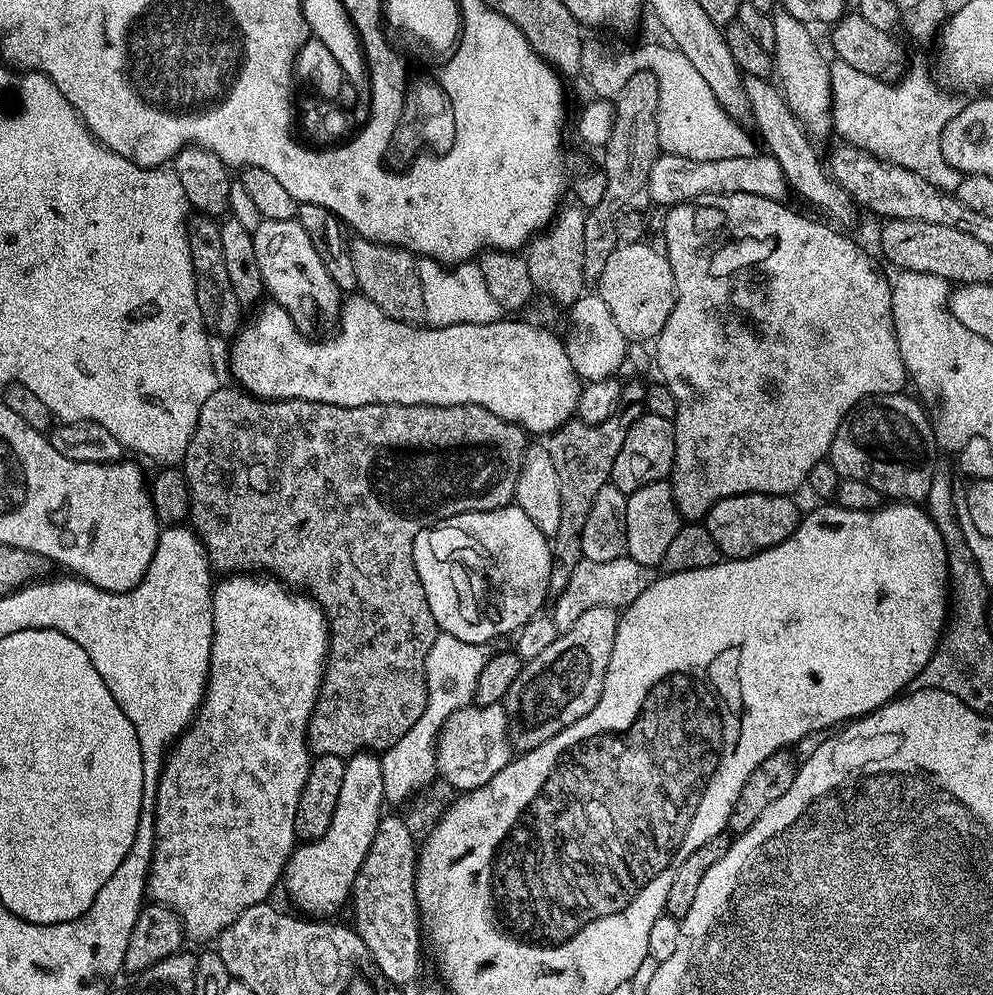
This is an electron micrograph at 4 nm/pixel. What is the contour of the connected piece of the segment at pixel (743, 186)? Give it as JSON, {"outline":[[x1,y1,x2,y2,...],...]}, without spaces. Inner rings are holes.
{"outline":[[663,153,650,166,648,199,654,205,675,206,697,198,729,196,735,192,758,194,762,198,783,201,790,192,788,179,783,170,778,170,780,163,767,154,753,154,742,158,722,158,721,160,695,160,678,154]]}

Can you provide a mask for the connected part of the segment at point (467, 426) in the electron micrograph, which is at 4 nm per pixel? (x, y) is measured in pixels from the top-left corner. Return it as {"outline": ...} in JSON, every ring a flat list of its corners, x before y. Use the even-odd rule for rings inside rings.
{"outline":[[217,387,210,398,206,398,206,403,202,405,202,414,198,414,198,426,188,443,188,449,182,461,182,471,188,481,188,499,190,501,190,524,197,536,204,544,204,552,208,555,208,562,213,569,220,574,267,574,289,586,295,586,300,590,307,590,312,599,320,605,324,611,324,617,328,620,328,663,324,665,324,680,320,684,320,696,316,699,316,709,312,711,312,717,308,723,308,746,316,756,342,756,350,757,355,752,367,752,369,750,380,754,384,749,394,746,414,722,418,722,418,717,426,710,428,701,428,691,426,690,426,654,430,654,430,646,434,646,434,638,438,634,436,619,434,614,430,614,430,606,426,598,426,590,422,590,422,582,418,578,418,570,414,566,414,542,416,536,423,528,430,528,437,524,439,520,445,520,458,514,467,512,481,512,482,510,494,510,504,508,513,503,516,494,516,483,520,466,524,463,524,453,526,451,526,433,519,424,511,424,509,420,498,418,498,414,490,414,482,406,473,404,459,404,458,406,430,406,429,404,367,404,366,406,334,406,326,402,310,402,309,400,262,400,259,396,251,396,249,392,241,390,239,387,232,388]]}

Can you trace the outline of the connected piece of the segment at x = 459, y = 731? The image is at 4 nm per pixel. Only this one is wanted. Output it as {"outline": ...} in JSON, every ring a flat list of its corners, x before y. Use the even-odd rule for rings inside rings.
{"outline":[[503,703,469,706,458,710,445,722,436,741,436,770,457,793,473,792,486,786,498,770,513,759,514,749,508,739,508,715]]}

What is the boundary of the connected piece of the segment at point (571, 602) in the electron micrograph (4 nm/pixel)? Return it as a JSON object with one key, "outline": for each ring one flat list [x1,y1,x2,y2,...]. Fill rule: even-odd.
{"outline":[[627,554,614,558,614,562,590,562,582,559,574,566,574,574,570,574,570,582,566,582,566,590,555,597,556,604,550,609,550,615,557,633,570,630,582,614,591,608,614,608,623,610,650,586,654,579,653,569,642,566,642,562,634,562]]}

